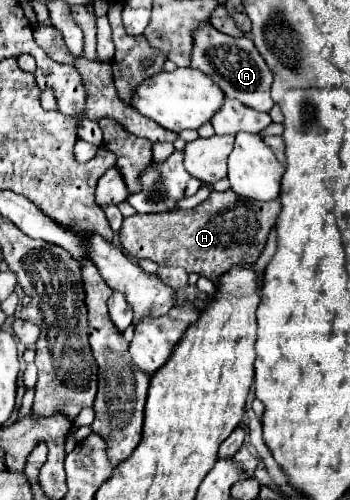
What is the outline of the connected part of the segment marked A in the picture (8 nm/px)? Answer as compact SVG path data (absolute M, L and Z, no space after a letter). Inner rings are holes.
M211 24L201 26L195 32L195 46L193 46L193 56L191 56L191 68L197 68L209 76L213 76L213 80L221 86L221 90L233 98L239 100L241 104L257 110L257 112L269 112L273 108L273 100L271 100L271 70L265 64L263 56L257 52L253 40L249 40L247 36L243 38L233 38L233 36L225 36L223 32L217 32L211 28Z

